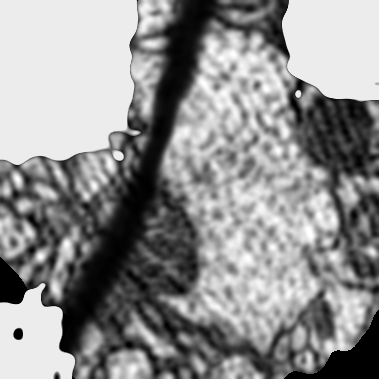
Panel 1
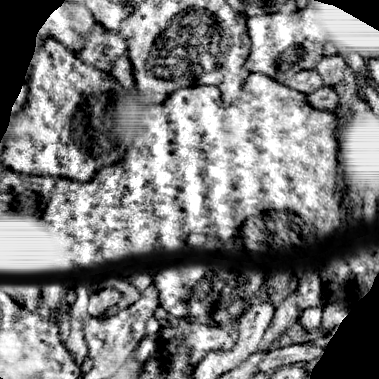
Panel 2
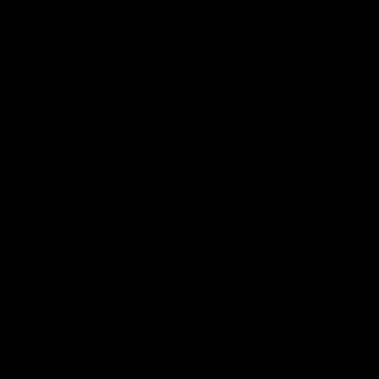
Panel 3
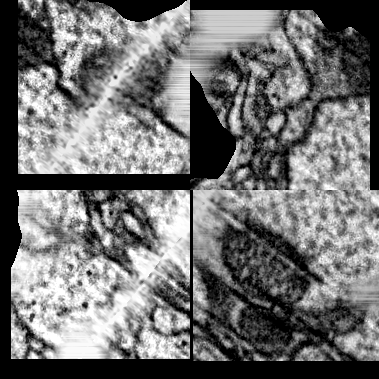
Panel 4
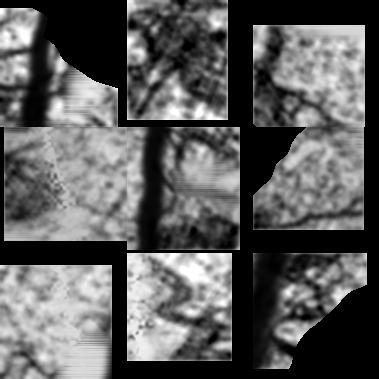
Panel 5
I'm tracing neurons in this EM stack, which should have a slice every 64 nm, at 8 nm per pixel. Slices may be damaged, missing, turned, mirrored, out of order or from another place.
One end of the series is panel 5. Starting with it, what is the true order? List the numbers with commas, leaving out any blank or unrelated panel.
5, 4, 1, 2

